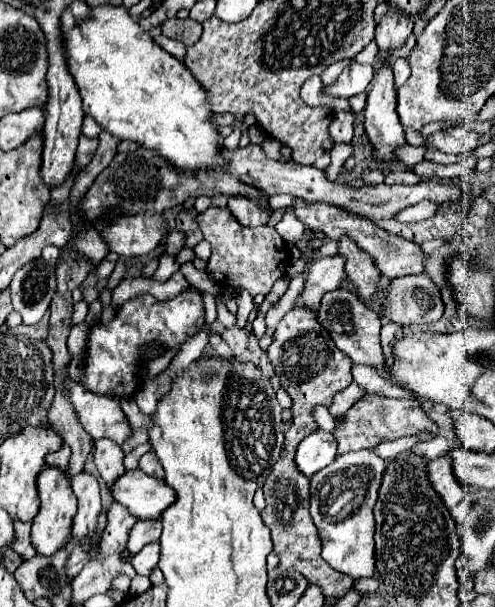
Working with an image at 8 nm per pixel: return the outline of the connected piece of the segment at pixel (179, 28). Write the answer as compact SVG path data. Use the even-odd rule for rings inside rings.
M171 18L171 20L163 22L163 34L173 40L181 40L185 46L193 46L201 36L201 24L189 20L189 18L185 18L185 20Z

